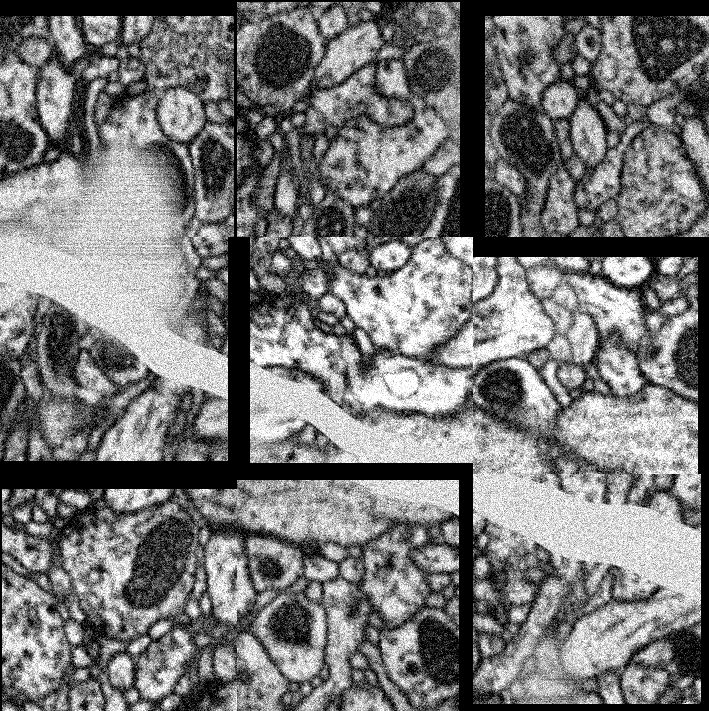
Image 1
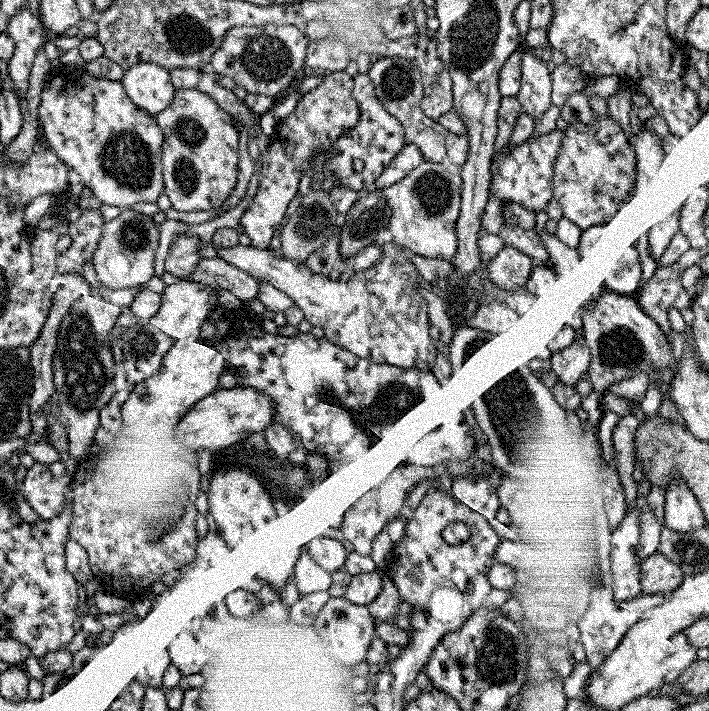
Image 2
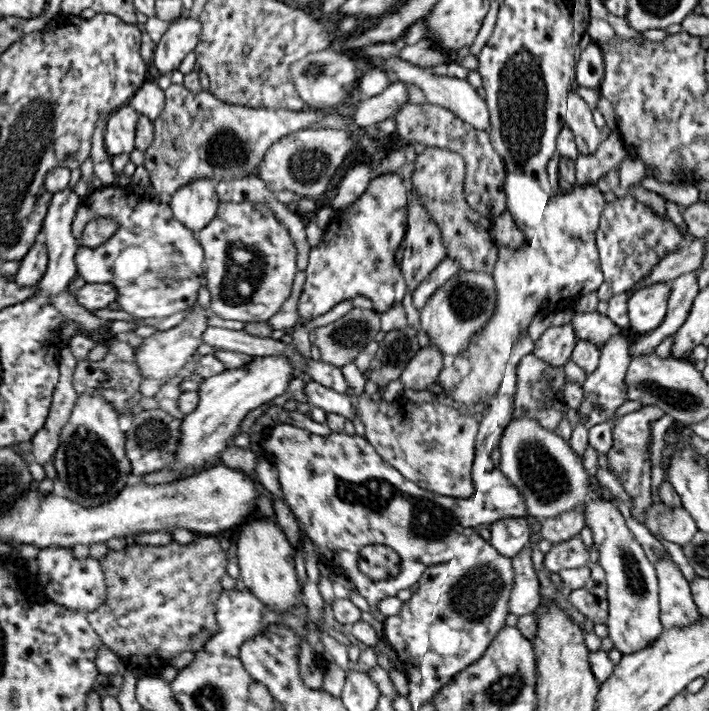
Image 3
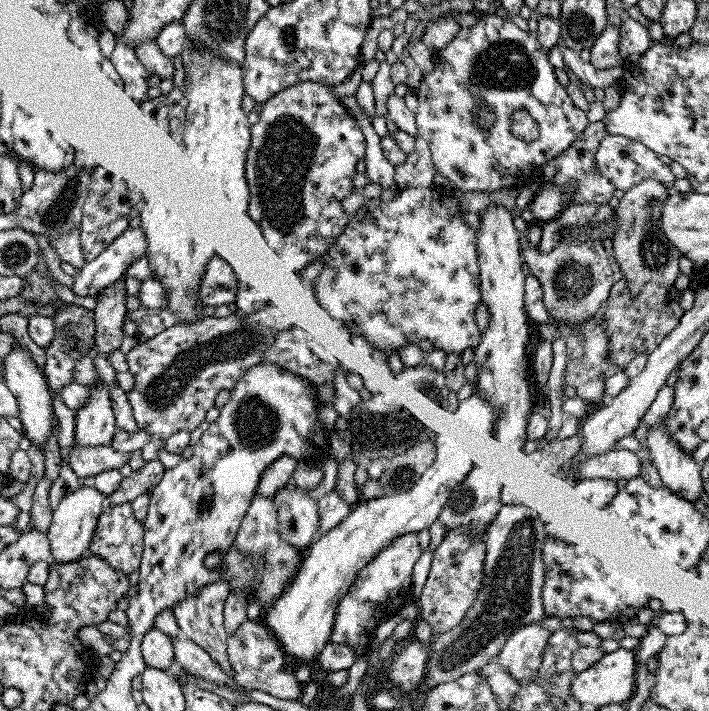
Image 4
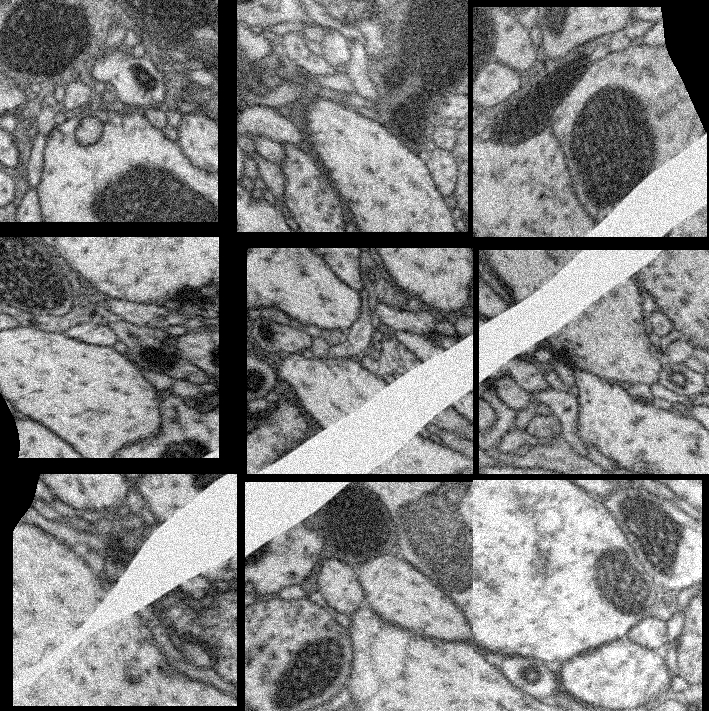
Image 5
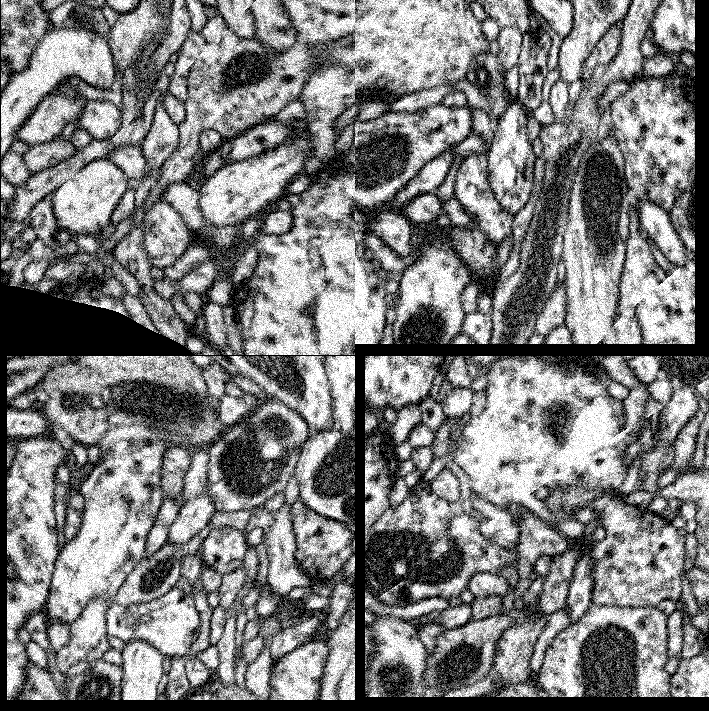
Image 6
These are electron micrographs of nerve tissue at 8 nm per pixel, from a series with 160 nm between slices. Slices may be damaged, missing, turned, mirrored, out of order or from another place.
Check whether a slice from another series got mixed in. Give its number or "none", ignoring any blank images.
5

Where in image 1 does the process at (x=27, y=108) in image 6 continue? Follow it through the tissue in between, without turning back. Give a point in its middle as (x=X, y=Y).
(x=628, y=266)

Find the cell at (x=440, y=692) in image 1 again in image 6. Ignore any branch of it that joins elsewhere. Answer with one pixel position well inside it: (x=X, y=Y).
(x=405, y=361)

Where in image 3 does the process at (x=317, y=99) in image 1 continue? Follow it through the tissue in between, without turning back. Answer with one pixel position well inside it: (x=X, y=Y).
(x=360, y=252)

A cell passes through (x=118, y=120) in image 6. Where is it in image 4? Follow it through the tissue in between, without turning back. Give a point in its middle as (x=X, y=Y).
(x=158, y=649)

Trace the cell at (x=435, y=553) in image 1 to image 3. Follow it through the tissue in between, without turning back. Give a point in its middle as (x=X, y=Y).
(x=563, y=556)

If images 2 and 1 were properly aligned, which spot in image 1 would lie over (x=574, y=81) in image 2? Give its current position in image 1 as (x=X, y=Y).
(x=627, y=112)

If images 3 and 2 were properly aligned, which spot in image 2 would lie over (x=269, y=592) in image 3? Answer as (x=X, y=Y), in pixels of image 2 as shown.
(x=235, y=513)

